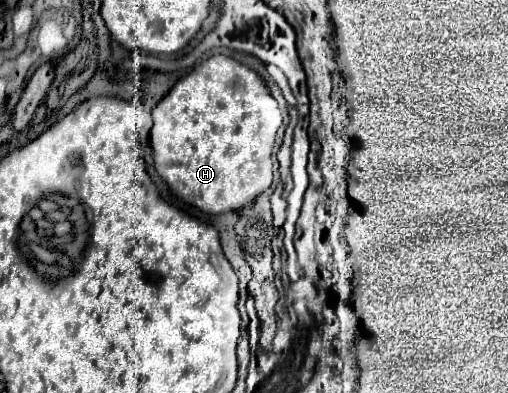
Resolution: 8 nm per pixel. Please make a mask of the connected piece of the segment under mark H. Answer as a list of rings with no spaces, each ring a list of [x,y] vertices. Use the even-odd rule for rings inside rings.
[[[210,56],[190,74],[180,78],[172,90],[152,110],[154,126],[150,144],[156,172],[178,198],[206,214],[242,210],[272,184],[272,146],[282,124],[282,112],[264,80],[248,66],[230,56]]]

